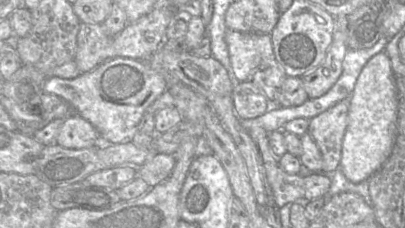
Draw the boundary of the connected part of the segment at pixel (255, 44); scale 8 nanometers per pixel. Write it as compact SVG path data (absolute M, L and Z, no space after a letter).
M229 30L226 36L233 86L249 80L262 61L275 60L272 40L268 34Z

